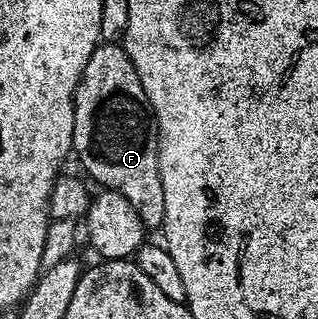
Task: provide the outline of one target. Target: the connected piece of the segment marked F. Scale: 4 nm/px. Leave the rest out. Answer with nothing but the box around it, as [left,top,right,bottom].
[75,40,167,227]

